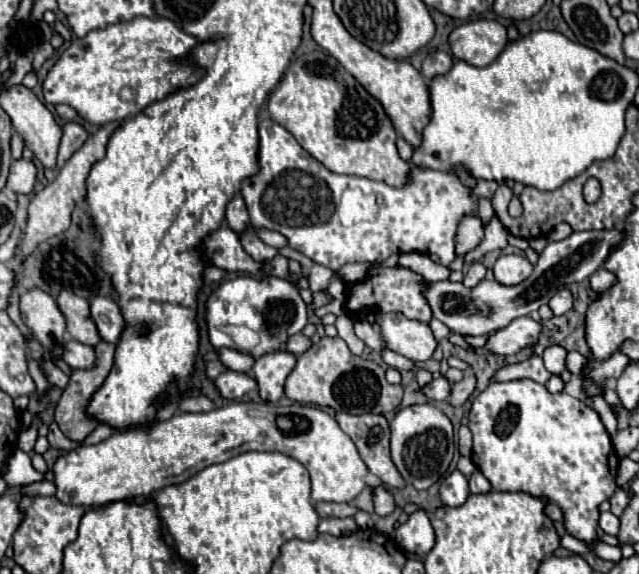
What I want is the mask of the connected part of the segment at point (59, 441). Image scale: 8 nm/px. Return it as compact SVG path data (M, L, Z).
M50 424L48 442L50 442L50 446L52 446L52 448L56 448L56 450L64 450L64 452L70 452L70 450L76 450L76 448L84 446L84 444L76 444L74 440L66 438L66 436L58 430L58 426L56 426L56 424Z

